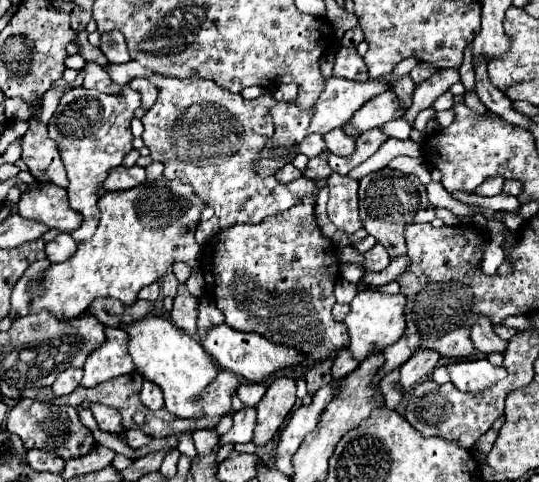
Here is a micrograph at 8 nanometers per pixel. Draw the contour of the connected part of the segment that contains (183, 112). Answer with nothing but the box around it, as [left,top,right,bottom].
[107,61,317,229]

